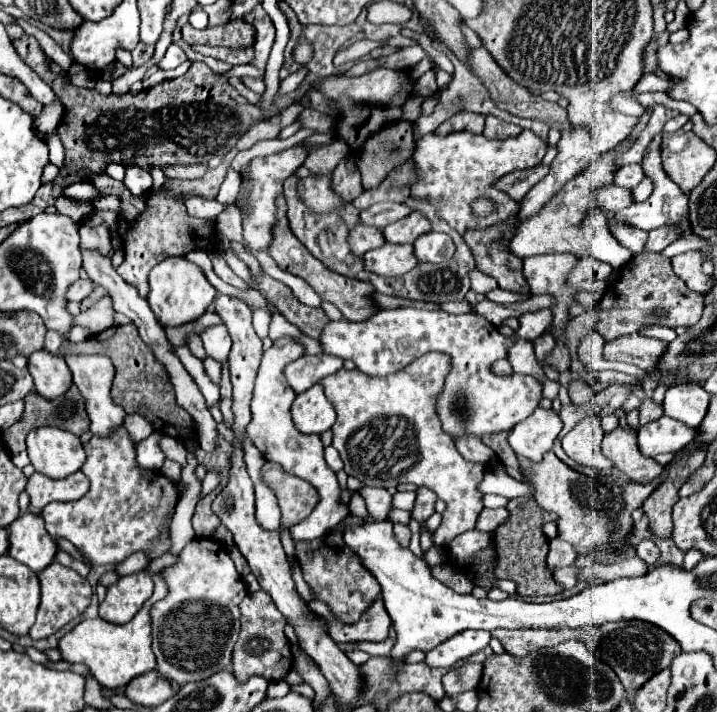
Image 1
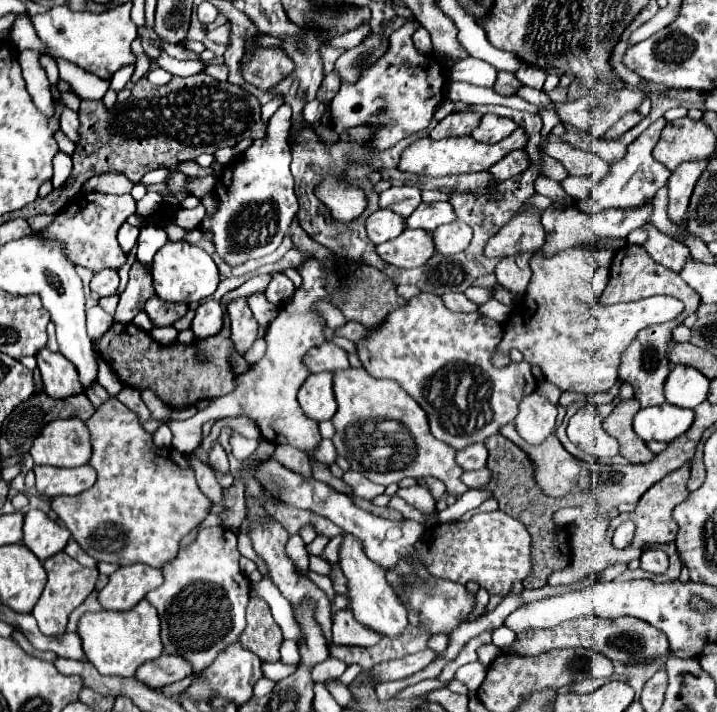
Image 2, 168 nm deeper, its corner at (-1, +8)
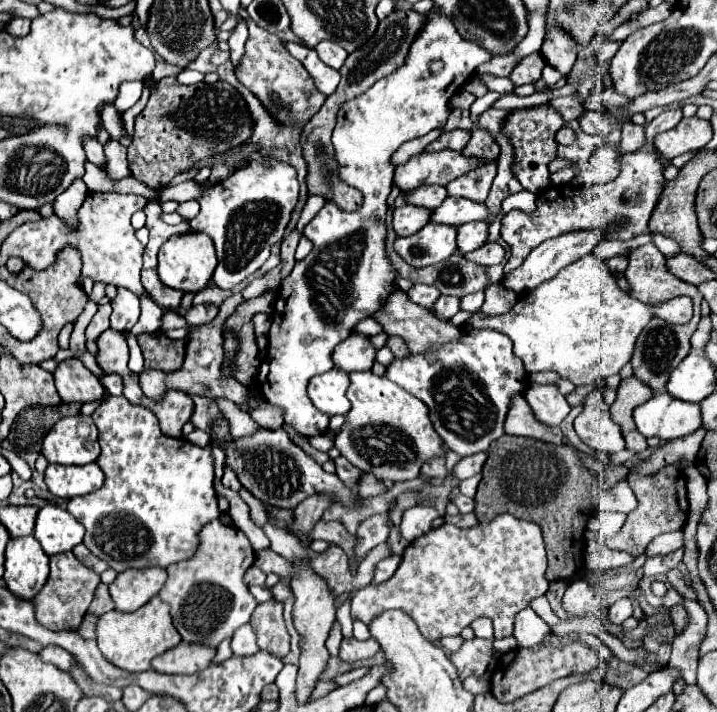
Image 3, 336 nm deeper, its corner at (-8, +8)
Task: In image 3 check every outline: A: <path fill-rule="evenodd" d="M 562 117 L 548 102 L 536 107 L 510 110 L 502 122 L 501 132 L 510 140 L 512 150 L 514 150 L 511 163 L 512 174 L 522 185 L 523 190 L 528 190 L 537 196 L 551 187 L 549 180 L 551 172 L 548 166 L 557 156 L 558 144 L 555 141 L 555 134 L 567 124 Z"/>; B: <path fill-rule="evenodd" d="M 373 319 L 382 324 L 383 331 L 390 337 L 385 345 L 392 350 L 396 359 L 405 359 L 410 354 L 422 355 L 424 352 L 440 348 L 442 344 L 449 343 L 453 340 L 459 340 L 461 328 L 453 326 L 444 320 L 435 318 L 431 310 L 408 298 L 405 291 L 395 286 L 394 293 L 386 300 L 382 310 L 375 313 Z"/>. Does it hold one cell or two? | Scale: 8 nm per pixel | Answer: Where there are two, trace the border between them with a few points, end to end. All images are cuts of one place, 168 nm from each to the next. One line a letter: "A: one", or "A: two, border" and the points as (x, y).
A: one
B: two, border (390, 336), (396, 335), (401, 337), (411, 353)

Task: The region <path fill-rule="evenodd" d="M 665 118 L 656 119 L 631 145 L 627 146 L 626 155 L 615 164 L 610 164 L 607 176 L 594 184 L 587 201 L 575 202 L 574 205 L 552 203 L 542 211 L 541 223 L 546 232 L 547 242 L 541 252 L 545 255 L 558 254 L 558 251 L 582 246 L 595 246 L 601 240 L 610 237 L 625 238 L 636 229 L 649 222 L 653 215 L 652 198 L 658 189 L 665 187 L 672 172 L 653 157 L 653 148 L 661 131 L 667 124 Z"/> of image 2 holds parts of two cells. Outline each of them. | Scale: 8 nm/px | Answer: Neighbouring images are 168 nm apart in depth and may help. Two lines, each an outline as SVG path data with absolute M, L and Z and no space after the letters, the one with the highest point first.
M665 118L656 119L631 145L627 146L626 155L615 164L610 164L607 176L598 184L594 184L587 201L575 202L574 206L587 214L598 214L599 211L616 209L633 209L648 203L658 189L665 187L672 172L653 157L653 148L661 131L667 124Z
M653 201L643 203L633 209L616 209L599 211L598 214L587 214L576 206L552 203L542 211L541 223L546 232L547 242L544 243L541 252L545 255L558 254L558 251L570 250L570 248L582 248L582 246L595 246L601 240L610 237L625 238L636 229L640 229L649 222L653 215Z

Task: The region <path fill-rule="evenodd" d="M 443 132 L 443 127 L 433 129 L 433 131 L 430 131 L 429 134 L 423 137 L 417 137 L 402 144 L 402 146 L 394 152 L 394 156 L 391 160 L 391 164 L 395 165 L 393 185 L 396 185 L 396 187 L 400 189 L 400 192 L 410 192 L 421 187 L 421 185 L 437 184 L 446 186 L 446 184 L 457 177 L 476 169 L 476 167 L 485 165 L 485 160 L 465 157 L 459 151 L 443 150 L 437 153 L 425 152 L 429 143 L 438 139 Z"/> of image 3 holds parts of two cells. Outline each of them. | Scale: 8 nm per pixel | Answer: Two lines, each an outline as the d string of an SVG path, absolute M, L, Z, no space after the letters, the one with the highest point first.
M438 127L438 129L433 129L433 131L430 131L429 134L424 135L423 137L417 137L416 139L412 139L411 141L402 144L402 146L394 152L391 164L401 166L403 163L407 163L414 155L425 152L429 143L438 139L443 132L443 127Z
M459 151L423 152L411 157L407 163L395 166L393 185L396 185L400 192L410 192L421 185L446 186L457 177L483 165L485 160L465 157Z

